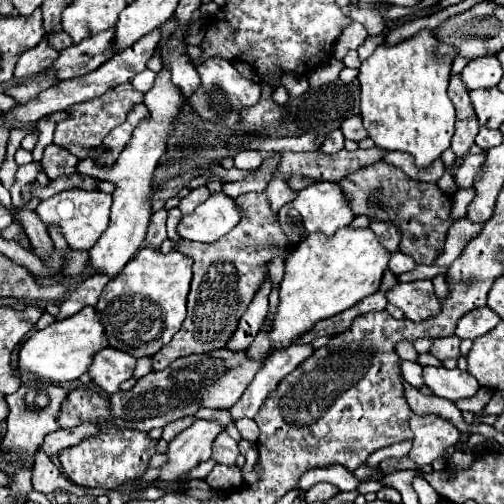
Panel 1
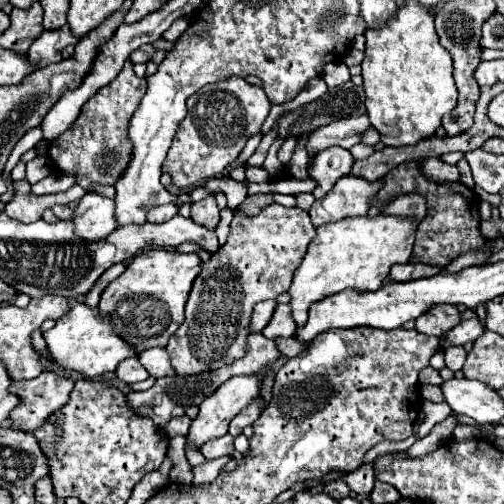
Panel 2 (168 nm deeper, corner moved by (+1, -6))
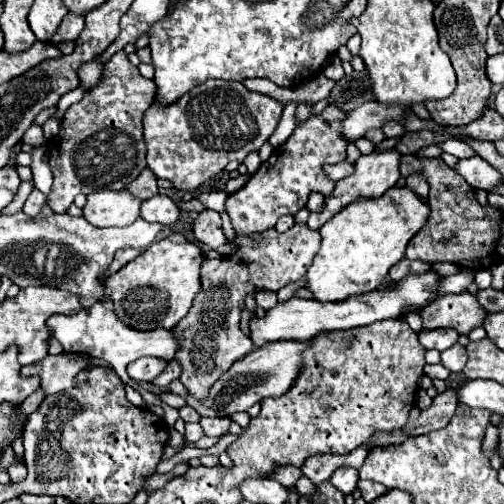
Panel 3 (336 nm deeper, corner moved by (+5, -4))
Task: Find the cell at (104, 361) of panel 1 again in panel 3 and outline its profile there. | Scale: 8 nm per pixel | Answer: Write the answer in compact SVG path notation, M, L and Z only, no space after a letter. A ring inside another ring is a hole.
M142 357L142 359L128 365L128 375L134 381L152 381L166 369L166 365L168 365L168 361L164 361L164 359Z

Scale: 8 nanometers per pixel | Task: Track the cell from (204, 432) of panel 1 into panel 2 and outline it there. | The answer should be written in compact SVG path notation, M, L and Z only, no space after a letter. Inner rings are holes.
M238 375L218 387L210 399L204 399L200 403L200 413L186 435L186 445L200 451L204 443L226 435L228 423L238 415L238 411L242 411L242 407L246 407L246 403L250 403L254 393L258 395L258 381L258 377Z

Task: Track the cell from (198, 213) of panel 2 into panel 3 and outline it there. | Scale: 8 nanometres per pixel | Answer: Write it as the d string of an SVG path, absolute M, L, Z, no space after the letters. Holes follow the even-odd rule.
M210 209L202 211L194 221L192 231L194 231L194 237L208 247L222 247L226 243L226 237L222 233L222 221L216 211L210 211Z

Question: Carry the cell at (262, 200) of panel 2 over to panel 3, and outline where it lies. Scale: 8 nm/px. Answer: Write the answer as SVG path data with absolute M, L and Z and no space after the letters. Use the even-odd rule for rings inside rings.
M328 105L322 113L308 117L294 129L290 139L280 145L266 163L260 165L248 183L228 197L226 209L238 235L262 233L266 229L272 229L282 215L296 215L302 207L306 207L308 195L312 191L318 191L324 197L334 191L336 183L330 181L322 165L334 165L346 159L348 141L340 131L344 117L346 113L336 105Z

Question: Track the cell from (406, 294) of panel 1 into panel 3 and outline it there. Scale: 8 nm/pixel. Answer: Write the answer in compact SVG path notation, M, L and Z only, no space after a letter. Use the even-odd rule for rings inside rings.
M468 291L440 297L438 301L434 301L432 305L426 305L420 311L424 329L450 327L450 329L456 329L460 335L468 335L472 329L482 327L486 315L488 311L478 303L476 295Z

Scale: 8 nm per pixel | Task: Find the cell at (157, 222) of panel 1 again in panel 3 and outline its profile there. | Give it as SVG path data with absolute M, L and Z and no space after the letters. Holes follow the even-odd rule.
M154 195L142 203L140 217L148 223L160 223L160 225L172 225L180 217L180 209L168 195Z

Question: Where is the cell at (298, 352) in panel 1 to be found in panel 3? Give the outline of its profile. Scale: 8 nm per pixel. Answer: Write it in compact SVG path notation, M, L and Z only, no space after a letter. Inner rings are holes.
M200 419L200 425L206 435L224 435L228 431L230 419Z

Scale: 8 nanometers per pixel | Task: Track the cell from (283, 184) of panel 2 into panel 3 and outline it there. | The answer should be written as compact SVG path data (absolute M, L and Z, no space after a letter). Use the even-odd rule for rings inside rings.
M342 161L342 163L336 163L336 165L328 165L328 175L332 181L340 181L344 177L348 177L350 173L354 173L354 165L348 163L348 161Z

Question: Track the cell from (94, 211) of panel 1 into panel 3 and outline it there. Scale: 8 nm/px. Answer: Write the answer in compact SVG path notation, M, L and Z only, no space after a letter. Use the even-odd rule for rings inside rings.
M102 191L88 195L84 217L96 227L124 227L140 217L142 201L128 191Z

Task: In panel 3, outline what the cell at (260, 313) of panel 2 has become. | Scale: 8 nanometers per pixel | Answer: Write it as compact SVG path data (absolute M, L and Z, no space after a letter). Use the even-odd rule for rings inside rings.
M258 291L256 293L256 303L264 309L270 309L270 305L276 305L278 299L276 299L276 293L270 293L270 291Z

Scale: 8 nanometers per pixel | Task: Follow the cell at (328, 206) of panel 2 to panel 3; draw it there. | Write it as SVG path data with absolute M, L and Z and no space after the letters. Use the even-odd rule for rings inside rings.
M374 149L372 153L368 153L368 155L360 155L360 159L356 161L356 171L350 175L350 177L346 177L346 179L342 179L342 181L338 181L336 183L336 189L326 197L326 203L324 203L324 211L322 213L310 213L310 217L308 217L308 227L310 229L320 229L330 217L334 217L340 209L344 209L348 203L354 203L358 197L380 197L386 189L390 189L390 187L394 187L396 185L396 181L400 179L400 153L396 151L396 149L382 149L382 151L378 151L378 149Z

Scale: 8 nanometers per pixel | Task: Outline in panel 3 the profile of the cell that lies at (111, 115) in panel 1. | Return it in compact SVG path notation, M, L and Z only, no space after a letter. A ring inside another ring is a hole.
M118 51L104 71L98 87L84 93L82 101L68 107L60 131L50 143L50 167L54 185L48 205L54 213L66 213L74 197L102 189L120 191L146 169L146 143L142 137L142 115L156 95L156 83L140 75L124 51Z

